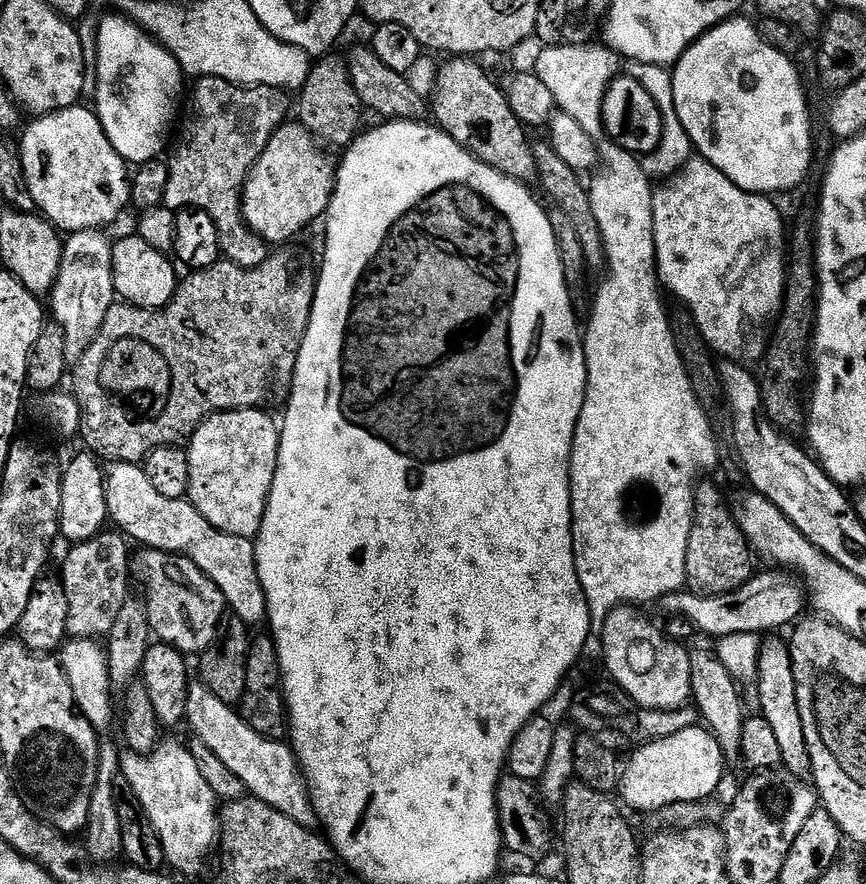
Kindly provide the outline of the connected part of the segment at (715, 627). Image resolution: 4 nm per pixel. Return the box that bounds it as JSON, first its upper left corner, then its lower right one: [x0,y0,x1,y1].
[658,570,804,638]

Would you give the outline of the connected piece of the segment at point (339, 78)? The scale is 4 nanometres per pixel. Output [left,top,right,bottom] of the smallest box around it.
[298,54,362,150]

